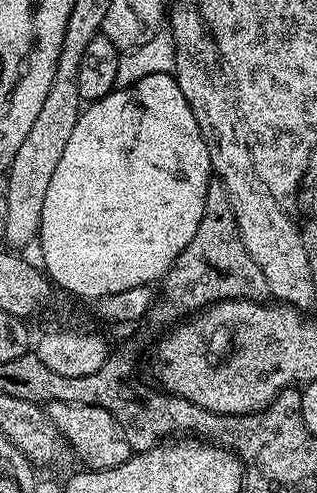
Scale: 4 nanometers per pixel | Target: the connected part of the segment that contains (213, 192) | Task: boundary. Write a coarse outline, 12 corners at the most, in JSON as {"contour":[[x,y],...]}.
{"contour":[[222,182],[168,268],[150,321],[162,328],[267,281],[241,240]]}

